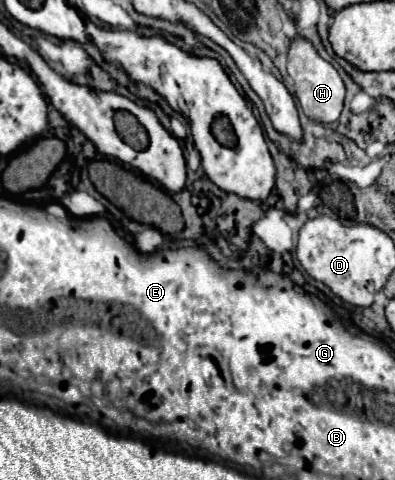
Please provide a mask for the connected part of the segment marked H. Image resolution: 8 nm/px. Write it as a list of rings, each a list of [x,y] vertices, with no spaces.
[[[298,38],[292,42],[292,48],[288,52],[288,76],[294,80],[296,98],[302,106],[304,114],[310,120],[316,120],[322,124],[330,124],[330,122],[338,120],[338,116],[342,112],[342,104],[344,104],[344,94],[346,94],[344,82],[342,82],[340,74],[336,72],[336,68],[332,64],[328,64],[326,60],[322,60],[308,40]]]

